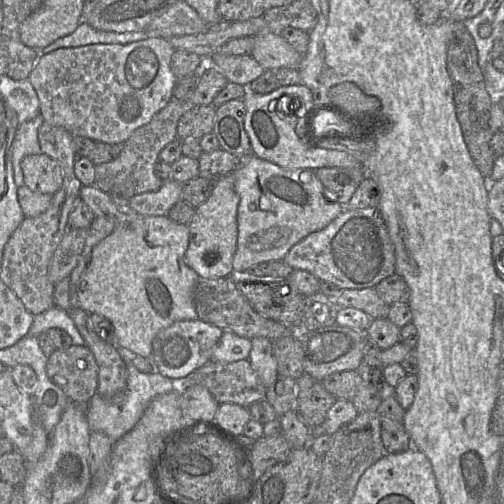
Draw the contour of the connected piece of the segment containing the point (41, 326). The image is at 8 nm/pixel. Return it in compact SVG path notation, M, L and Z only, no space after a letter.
M57 306L35 315L27 335L33 335L38 338L39 334L52 328L59 328L67 332L74 345L85 345L83 337L78 331L72 318L68 315L68 312Z

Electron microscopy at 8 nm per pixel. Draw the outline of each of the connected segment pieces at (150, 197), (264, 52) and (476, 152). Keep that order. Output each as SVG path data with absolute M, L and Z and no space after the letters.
M173 179L163 181L158 191L146 192L128 200L131 210L148 216L168 216L168 212L182 199L183 184Z
M268 32L254 37L251 56L267 71L287 68L298 70L303 56L279 34Z
M464 21L454 22L447 46L447 69L452 80L457 119L471 158L487 179L491 176L494 157L490 148L492 133L489 126L492 97L478 64L478 52Z

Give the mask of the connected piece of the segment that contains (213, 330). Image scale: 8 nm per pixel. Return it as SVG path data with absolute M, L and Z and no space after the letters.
M200 319L177 321L161 330L152 340L152 365L165 377L184 378L212 359L222 335L222 329Z

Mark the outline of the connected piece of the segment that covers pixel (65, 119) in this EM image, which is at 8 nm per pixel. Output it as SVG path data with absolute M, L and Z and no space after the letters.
M149 37L129 44L89 44L74 48L60 48L40 56L29 75L40 103L44 122L66 129L74 136L90 138L109 144L124 143L139 127L174 98L177 77L171 69L175 52L169 39Z

